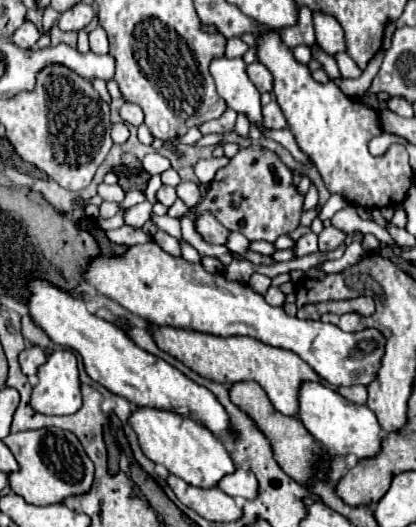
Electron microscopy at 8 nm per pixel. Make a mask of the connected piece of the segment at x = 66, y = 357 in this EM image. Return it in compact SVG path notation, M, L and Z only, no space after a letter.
M54 351L38 369L38 385L32 391L32 409L42 415L72 415L82 407L76 355Z

